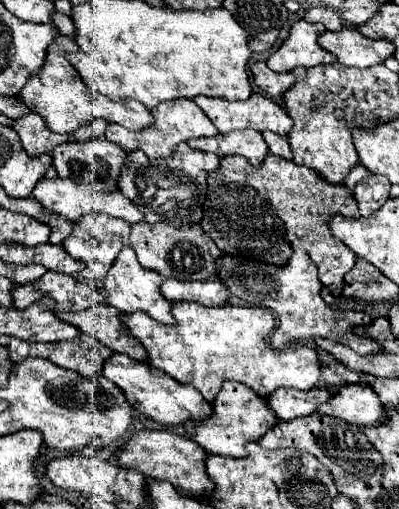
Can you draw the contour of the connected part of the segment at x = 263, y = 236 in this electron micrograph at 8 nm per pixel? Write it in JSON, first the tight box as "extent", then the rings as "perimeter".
{"extent":[200,153,360,297],"perimeter":[[[270,153],[264,167],[252,167],[244,157],[220,161],[220,167],[208,175],[208,197],[200,225],[226,255],[244,255],[276,267],[284,267],[296,247],[306,249],[318,267],[320,283],[340,297],[344,275],[354,267],[356,255],[334,239],[328,225],[334,215],[360,217],[356,199],[344,185],[332,185],[310,167]]]}

